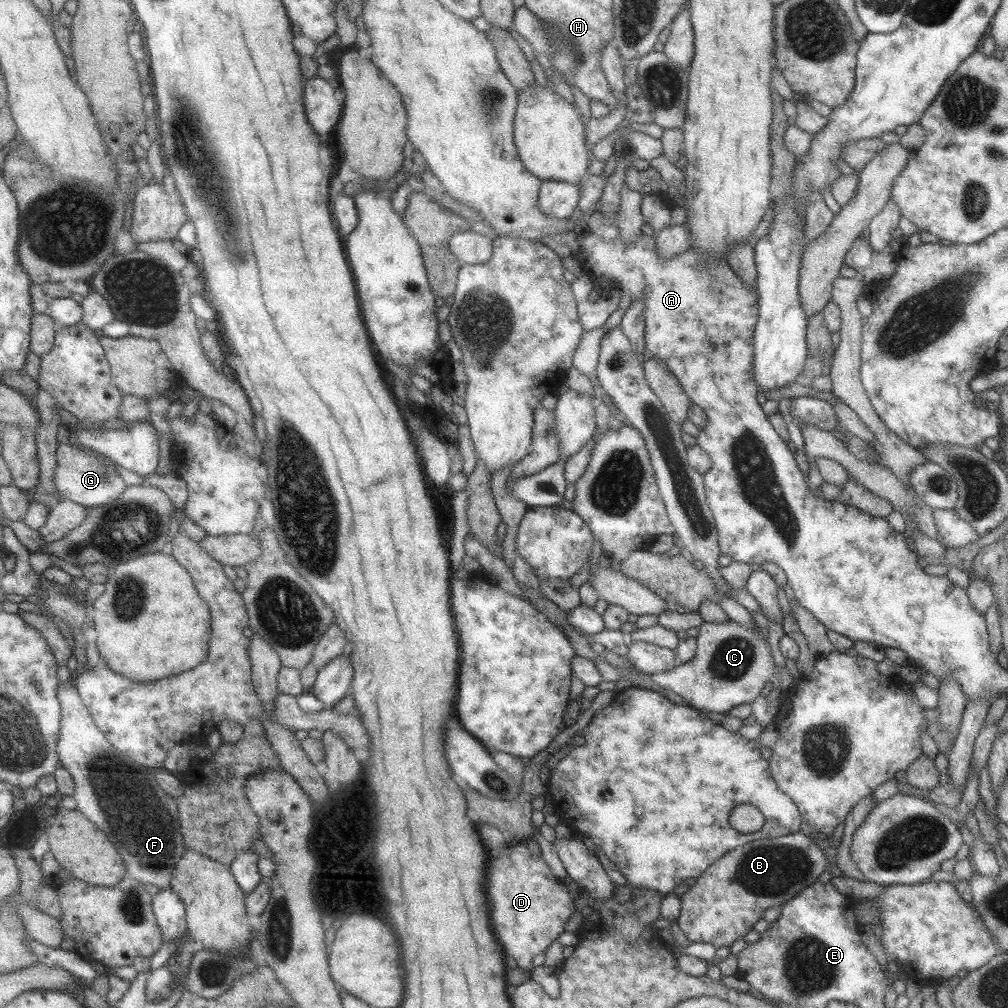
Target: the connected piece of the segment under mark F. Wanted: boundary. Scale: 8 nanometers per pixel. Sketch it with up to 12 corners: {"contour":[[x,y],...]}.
{"contour":[[58,683],[58,755],[76,810],[126,876],[169,888],[175,799]]}

